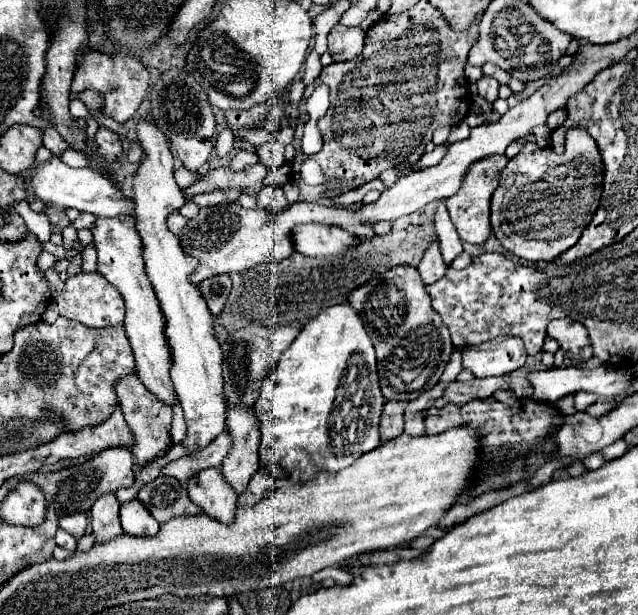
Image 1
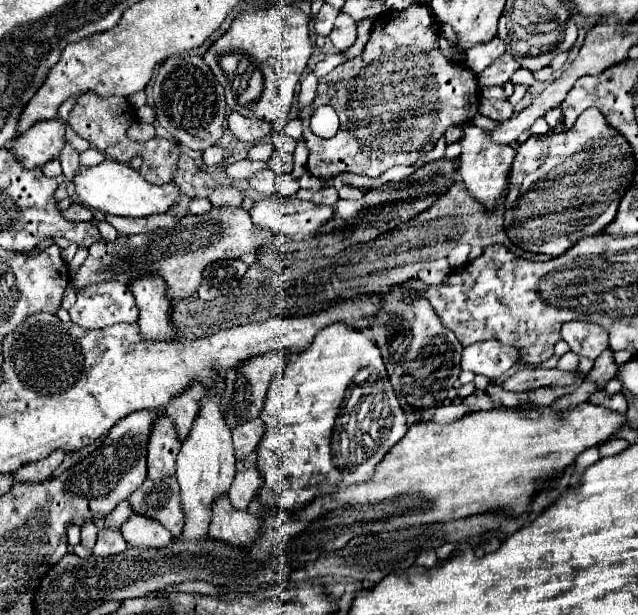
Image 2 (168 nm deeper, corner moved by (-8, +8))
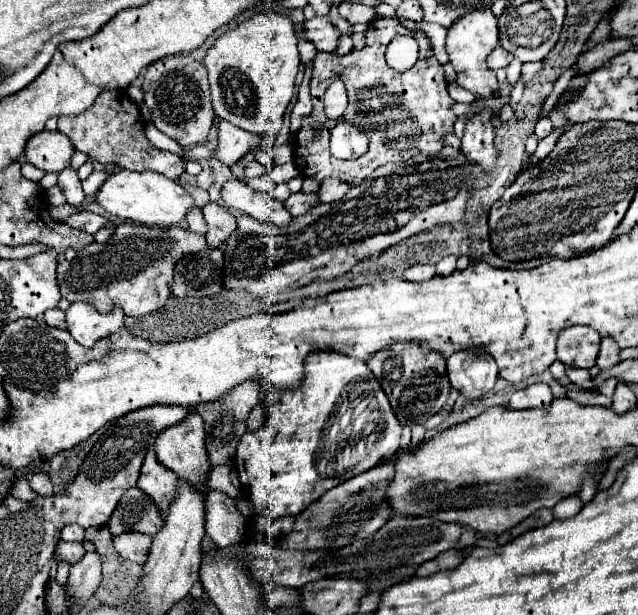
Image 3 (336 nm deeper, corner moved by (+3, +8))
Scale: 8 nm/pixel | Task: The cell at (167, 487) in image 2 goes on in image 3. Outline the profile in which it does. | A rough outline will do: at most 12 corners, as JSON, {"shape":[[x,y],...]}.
{"shape":[[135,486],[121,496],[109,520],[113,536],[155,536],[163,516]]}

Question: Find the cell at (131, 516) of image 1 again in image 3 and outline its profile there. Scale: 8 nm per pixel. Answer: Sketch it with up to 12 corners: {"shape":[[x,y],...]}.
{"shape":[[123,532],[113,538],[115,550],[145,564],[153,536]]}

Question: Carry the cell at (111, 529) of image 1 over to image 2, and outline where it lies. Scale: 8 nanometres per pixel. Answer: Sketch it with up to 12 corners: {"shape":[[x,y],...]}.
{"shape":[[100,530],[94,558],[108,558],[128,548],[120,530]]}

